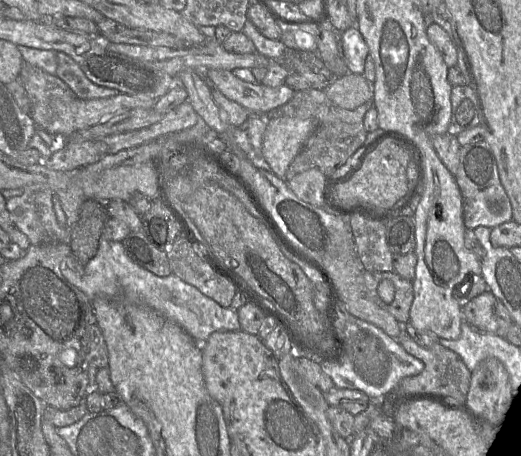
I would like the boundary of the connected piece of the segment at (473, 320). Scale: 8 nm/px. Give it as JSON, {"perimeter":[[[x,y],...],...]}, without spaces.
{"perimeter":[[[489,290],[471,299],[463,308],[463,319],[473,328],[496,333],[497,316],[495,306],[498,299]]]}

